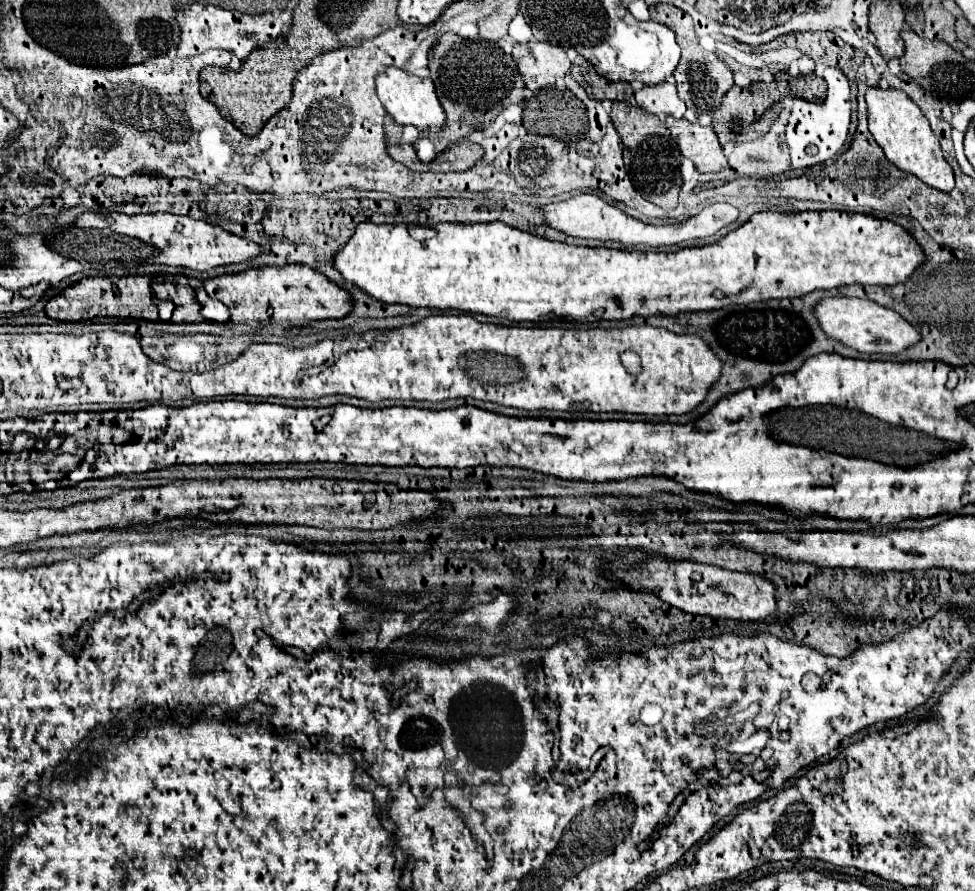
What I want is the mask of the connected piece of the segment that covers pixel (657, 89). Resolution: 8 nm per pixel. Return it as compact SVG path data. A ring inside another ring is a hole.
M664 82L658 86L642 86L634 92L638 108L642 108L648 114L668 114L672 118L682 118L686 112L686 104L680 100L676 92L676 84Z

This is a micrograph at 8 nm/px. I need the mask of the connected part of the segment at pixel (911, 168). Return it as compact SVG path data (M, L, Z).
M868 88L866 104L868 104L868 128L874 136L874 140L884 150L886 158L896 168L920 178L924 184L928 184L940 192L950 192L954 188L952 166L944 160L940 142L934 136L922 110L904 92L894 90L894 88L888 88L888 90Z

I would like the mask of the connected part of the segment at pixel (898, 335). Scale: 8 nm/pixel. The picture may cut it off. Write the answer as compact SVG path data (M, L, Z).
M846 296L824 298L816 306L816 318L820 320L820 326L824 328L824 332L828 332L828 336L840 340L842 344L858 352L900 354L902 350L922 340L920 332L910 322L906 322L898 312L884 308L874 300L860 300L860 298L846 298Z

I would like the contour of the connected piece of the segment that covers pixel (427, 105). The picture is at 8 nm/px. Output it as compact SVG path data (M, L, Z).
M388 68L376 76L376 92L386 112L402 126L410 124L410 126L416 126L418 130L438 130L446 122L444 108L438 102L432 80L428 78L418 78L400 68Z

